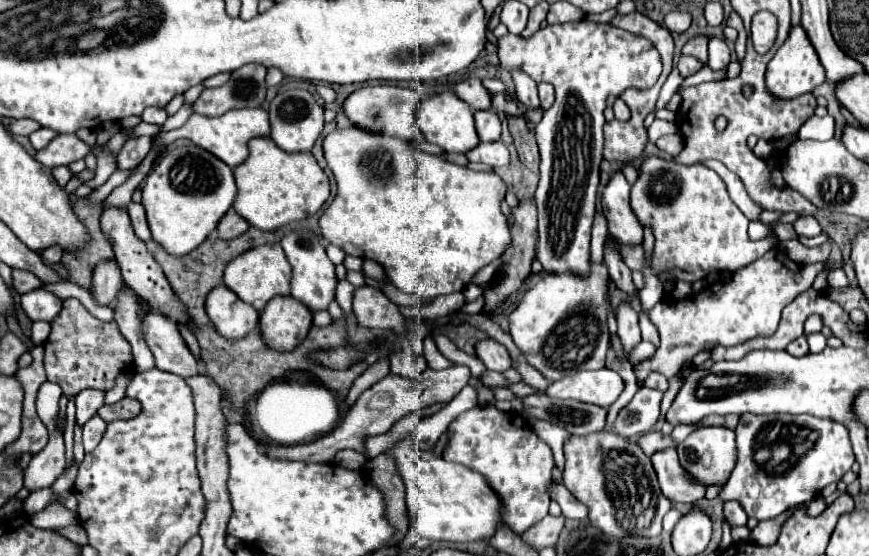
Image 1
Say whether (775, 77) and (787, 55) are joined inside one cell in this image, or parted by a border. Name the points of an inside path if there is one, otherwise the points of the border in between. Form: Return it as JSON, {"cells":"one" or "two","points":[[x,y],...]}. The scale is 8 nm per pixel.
{"cells":"one","points":[[784,66]]}

